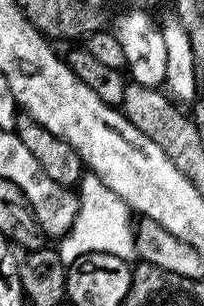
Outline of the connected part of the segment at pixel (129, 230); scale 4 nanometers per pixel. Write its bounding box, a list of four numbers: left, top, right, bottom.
[57,173,136,265]

